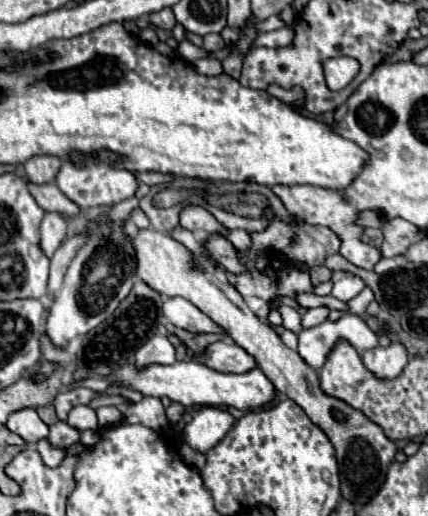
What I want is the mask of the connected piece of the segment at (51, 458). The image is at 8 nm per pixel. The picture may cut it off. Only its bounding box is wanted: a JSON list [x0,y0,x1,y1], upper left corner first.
[38,439,64,467]

